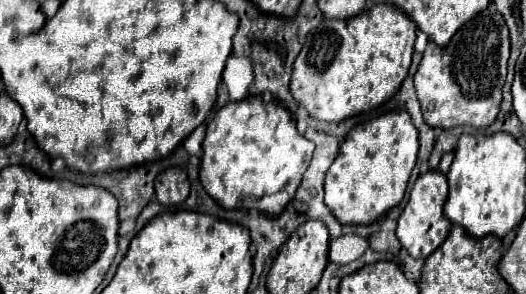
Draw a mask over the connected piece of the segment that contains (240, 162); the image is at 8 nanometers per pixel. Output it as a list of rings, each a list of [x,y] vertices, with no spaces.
[[[250,95],[242,101],[224,105],[214,119],[208,123],[206,137],[202,143],[202,163],[200,163],[200,183],[206,193],[218,201],[224,209],[258,209],[268,215],[280,215],[288,201],[292,201],[304,171],[314,153],[314,143],[298,133],[296,123],[286,107],[278,101],[264,101],[260,95]]]

